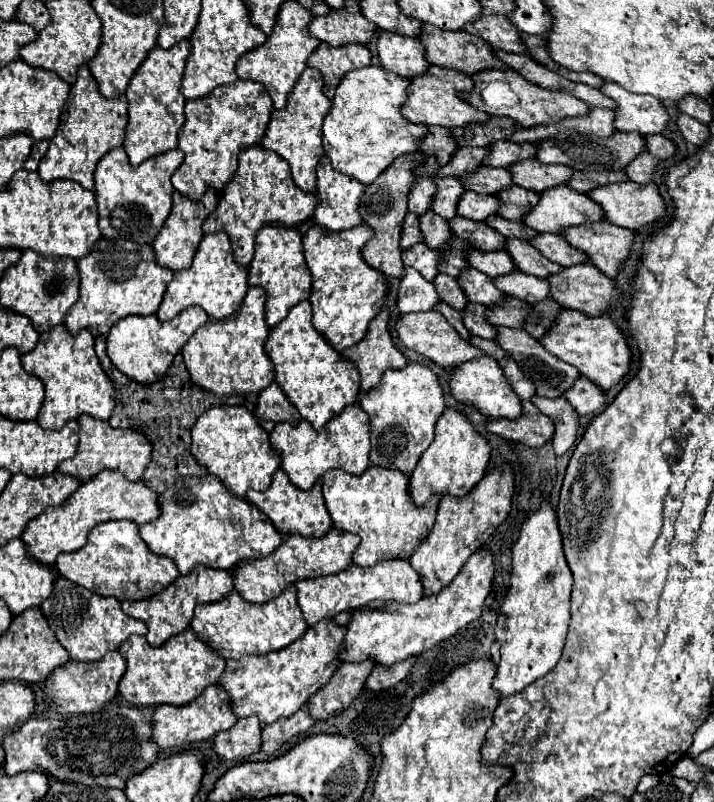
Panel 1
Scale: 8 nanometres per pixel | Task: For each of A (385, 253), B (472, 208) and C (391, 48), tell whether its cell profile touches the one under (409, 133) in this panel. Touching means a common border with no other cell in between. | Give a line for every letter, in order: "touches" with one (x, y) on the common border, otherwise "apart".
A: touches (390, 165)
B: apart
C: touches (395, 73)

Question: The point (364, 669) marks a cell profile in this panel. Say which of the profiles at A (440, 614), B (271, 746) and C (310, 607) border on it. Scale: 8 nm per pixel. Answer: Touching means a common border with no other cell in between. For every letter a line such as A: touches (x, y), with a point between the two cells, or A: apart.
A: touches (358, 663)
B: touches (309, 713)
C: apart

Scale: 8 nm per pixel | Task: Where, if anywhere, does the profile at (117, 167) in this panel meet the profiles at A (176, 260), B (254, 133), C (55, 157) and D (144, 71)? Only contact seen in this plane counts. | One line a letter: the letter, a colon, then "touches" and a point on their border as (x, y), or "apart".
A: touches (165, 220)
B: touches (177, 168)
C: touches (97, 164)
D: touches (144, 159)

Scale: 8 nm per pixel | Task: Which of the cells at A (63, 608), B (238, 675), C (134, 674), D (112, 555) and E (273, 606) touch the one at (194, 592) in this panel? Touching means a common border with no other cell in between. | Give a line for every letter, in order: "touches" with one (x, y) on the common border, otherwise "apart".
A: touches (134, 617)
B: apart
C: touches (165, 640)
D: touches (150, 596)
E: touches (208, 603)

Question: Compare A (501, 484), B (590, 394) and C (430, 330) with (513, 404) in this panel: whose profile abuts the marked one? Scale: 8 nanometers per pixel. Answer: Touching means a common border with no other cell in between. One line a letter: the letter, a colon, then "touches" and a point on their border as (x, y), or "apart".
A: apart
B: apart
C: touches (467, 361)

